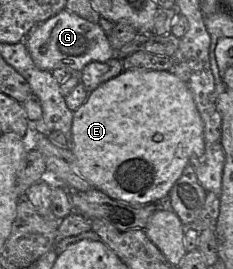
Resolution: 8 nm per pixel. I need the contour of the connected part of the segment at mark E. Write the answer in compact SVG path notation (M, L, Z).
M125 70L118 76L102 83L89 93L86 101L74 112L72 123L71 150L77 159L80 174L92 185L112 199L130 205L164 204L168 195L192 158L204 154L204 124L187 85L170 71Z

